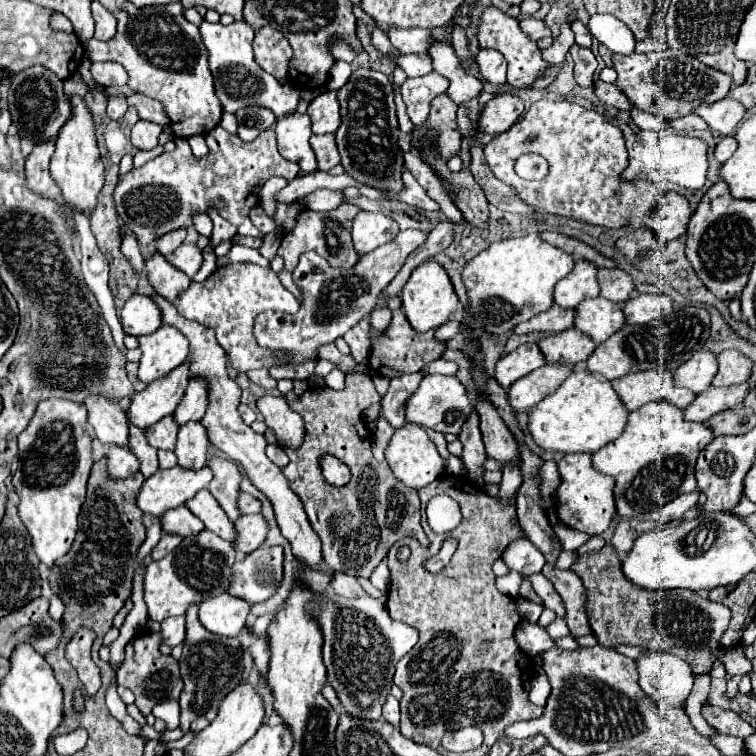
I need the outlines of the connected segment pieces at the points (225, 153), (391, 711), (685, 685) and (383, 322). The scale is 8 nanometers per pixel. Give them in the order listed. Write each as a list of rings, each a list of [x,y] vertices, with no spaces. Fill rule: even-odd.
[[[220,125],[214,127],[206,135],[210,153],[202,159],[194,157],[190,153],[190,145],[186,139],[180,137],[180,143],[176,143],[176,149],[172,153],[162,153],[156,159],[148,161],[146,165],[132,169],[126,175],[120,175],[118,185],[114,189],[114,205],[118,211],[118,217],[124,221],[124,225],[136,235],[138,243],[146,247],[166,231],[178,229],[178,227],[190,227],[190,215],[206,211],[210,203],[214,203],[222,217],[226,217],[232,225],[240,229],[242,235],[262,237],[262,233],[252,225],[248,213],[256,205],[258,195],[254,197],[254,189],[260,187],[270,177],[284,177],[292,181],[300,169],[296,163],[286,161],[276,147],[276,133],[274,127],[262,131],[251,142],[242,141],[238,135],[226,133]]]
[[[388,695],[386,703],[384,703],[384,713],[382,717],[392,723],[392,725],[398,725],[398,719],[400,719],[400,705],[398,705],[398,699],[394,695]]]
[[[642,649],[636,661],[640,687],[662,705],[674,705],[686,701],[692,689],[692,669],[686,661],[664,651]]]
[[[376,309],[374,313],[370,313],[370,323],[372,323],[372,331],[382,333],[384,329],[388,329],[388,323],[392,319],[392,311],[390,309]]]

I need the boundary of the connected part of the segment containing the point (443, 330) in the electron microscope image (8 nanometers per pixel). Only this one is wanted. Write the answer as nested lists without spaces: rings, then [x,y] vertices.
[[[446,321],[444,325],[440,325],[440,327],[436,329],[436,339],[440,339],[440,341],[450,341],[458,331],[460,331],[460,323],[458,323],[458,321]]]

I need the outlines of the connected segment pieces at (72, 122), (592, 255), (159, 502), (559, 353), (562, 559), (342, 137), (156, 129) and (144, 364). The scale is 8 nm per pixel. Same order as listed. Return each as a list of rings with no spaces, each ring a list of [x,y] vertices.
[[[66,95],[66,101],[72,107],[68,121],[62,125],[56,137],[56,151],[52,155],[50,173],[54,181],[60,185],[64,199],[80,211],[92,211],[96,203],[96,195],[104,185],[104,165],[100,159],[100,149],[96,143],[96,125],[92,119],[92,111],[88,109],[84,97],[80,95]]]
[[[544,231],[542,233],[542,239],[546,239],[548,243],[554,243],[556,247],[564,249],[566,253],[574,255],[574,257],[582,257],[582,259],[588,259],[592,263],[596,263],[598,267],[616,267],[616,261],[610,259],[610,257],[604,257],[602,253],[598,253],[594,247],[574,239],[574,237],[566,237],[562,233],[556,233],[556,231]]]
[[[180,465],[172,469],[160,469],[150,479],[144,481],[138,507],[150,515],[162,515],[168,509],[184,505],[200,489],[208,487],[214,473],[208,467],[184,469]]]
[[[570,327],[566,331],[552,333],[544,339],[540,339],[538,347],[544,353],[548,363],[564,361],[564,363],[576,365],[576,363],[584,361],[596,349],[596,343],[588,335],[584,335],[580,329]]]
[[[561,551],[554,565],[559,569],[569,569],[570,566],[576,562],[578,557],[579,555],[576,551]]]
[[[356,69],[348,83],[338,89],[342,107],[342,125],[336,131],[336,145],[342,157],[342,167],[358,183],[378,191],[400,193],[404,189],[404,155],[398,145],[398,119],[392,81],[374,69]]]
[[[140,119],[132,127],[132,145],[136,149],[154,149],[158,145],[160,133],[162,133],[162,125]]]
[[[162,325],[150,335],[140,337],[140,365],[138,379],[144,383],[152,383],[158,377],[164,377],[174,367],[178,367],[188,355],[186,337],[176,329]]]

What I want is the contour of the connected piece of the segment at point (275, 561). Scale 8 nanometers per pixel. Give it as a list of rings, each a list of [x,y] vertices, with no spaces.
[[[258,547],[242,561],[234,563],[232,581],[226,593],[242,597],[248,603],[262,603],[270,599],[284,577],[284,549]]]

